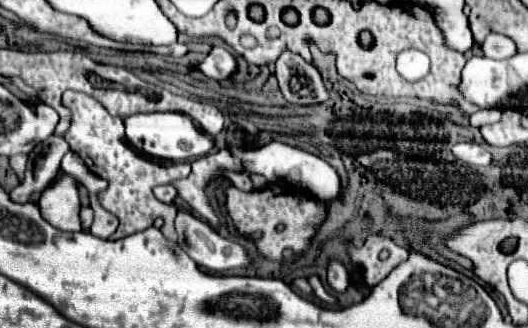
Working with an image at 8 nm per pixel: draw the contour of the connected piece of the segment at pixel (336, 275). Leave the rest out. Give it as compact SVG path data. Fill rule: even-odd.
M338 260L330 262L330 266L328 266L328 284L330 284L330 288L336 290L336 292L346 292L348 282L350 282L350 274L342 266L342 262L338 262Z

